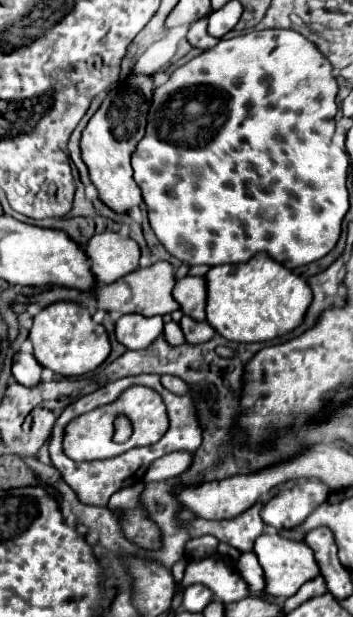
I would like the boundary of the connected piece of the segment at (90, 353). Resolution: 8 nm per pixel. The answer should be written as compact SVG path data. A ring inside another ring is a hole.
M57 301L41 309L33 317L29 339L33 343L33 355L39 361L39 365L63 377L79 377L89 371L95 371L111 351L105 327L97 325L91 319L87 307L73 301Z

